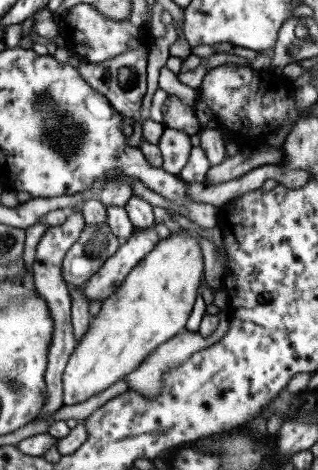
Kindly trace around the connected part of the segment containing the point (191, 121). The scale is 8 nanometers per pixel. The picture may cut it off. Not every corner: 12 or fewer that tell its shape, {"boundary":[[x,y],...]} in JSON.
{"boundary":[[167,94],[164,127],[188,135],[201,128],[193,108]]}

